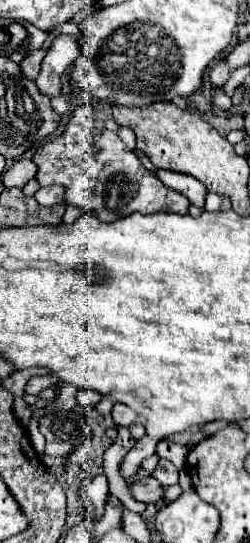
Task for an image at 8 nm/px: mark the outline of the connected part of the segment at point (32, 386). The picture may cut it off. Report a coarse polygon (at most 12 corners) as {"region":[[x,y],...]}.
{"region":[[50,374],[32,377],[24,392],[38,395],[50,387]]}

